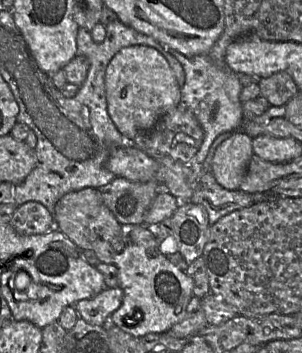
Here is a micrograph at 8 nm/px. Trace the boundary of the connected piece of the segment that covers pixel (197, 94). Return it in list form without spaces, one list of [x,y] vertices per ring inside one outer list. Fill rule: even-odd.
[[[171,50],[171,52],[181,64],[185,74],[185,82],[180,87],[180,104],[185,105],[193,112],[204,131],[204,139],[199,151],[188,164],[184,164],[188,165],[195,174],[200,175],[213,141],[224,133],[243,132],[241,125],[246,117],[243,114],[242,103],[239,98],[243,83],[241,77],[226,65],[225,56],[222,62],[215,62],[208,55],[206,57],[189,58],[174,50]]]

